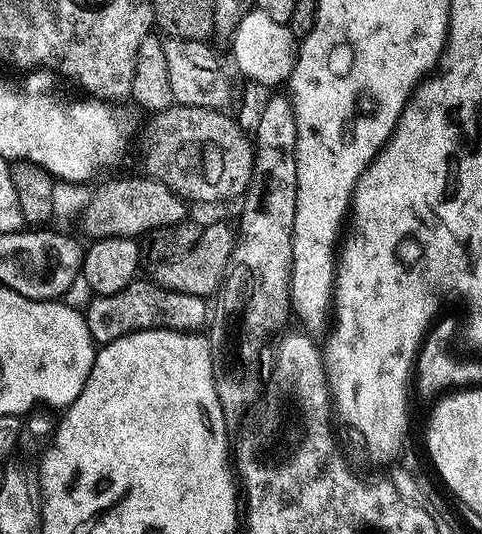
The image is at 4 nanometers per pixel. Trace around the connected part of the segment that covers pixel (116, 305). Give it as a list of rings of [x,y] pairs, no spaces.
[[[135,281],[124,289],[120,289],[120,293],[94,295],[91,300],[91,303],[84,307],[84,316],[88,333],[98,345],[111,343],[137,331],[198,333],[208,323],[207,300],[203,296],[176,293],[172,289],[164,289],[153,281],[147,281],[147,283]]]

